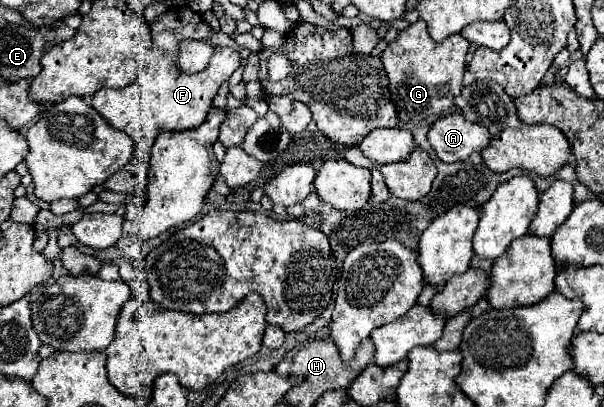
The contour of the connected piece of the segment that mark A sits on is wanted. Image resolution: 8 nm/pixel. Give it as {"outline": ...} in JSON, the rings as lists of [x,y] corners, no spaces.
{"outline":[[[447,114],[433,122],[429,144],[443,162],[457,162],[469,158],[473,152],[481,152],[489,146],[489,132],[481,124],[467,122],[461,114]]]}

